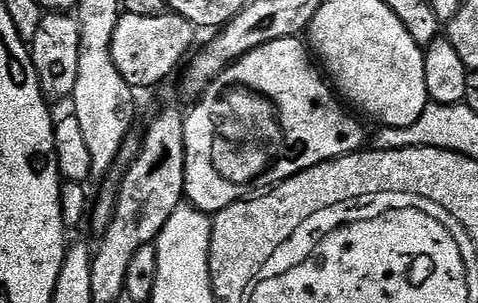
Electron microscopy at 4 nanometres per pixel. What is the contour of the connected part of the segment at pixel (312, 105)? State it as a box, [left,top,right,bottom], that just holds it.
[183,37,333,192]

